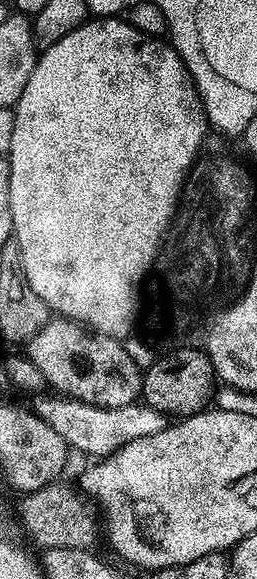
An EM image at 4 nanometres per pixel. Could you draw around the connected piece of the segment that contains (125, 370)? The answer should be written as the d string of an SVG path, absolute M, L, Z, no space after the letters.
M51 319L30 341L27 342L27 355L39 371L43 371L46 386L61 395L79 399L83 403L98 405L104 409L127 407L142 396L141 382L143 371L127 355L124 344L107 333L99 333L72 319Z

